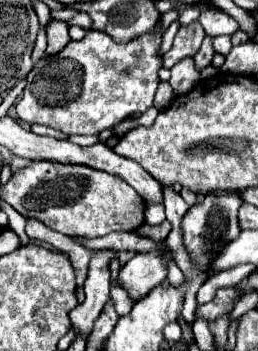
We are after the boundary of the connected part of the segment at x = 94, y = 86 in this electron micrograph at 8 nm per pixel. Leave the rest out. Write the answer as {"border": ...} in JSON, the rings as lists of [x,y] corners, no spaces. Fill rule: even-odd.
{"border":[[[156,27],[128,43],[116,43],[106,33],[88,31],[84,39],[70,41],[56,57],[44,57],[34,65],[26,77],[22,99],[16,105],[18,117],[26,123],[48,125],[66,135],[98,135],[132,113],[148,111],[160,83],[160,41],[162,33]]]}

